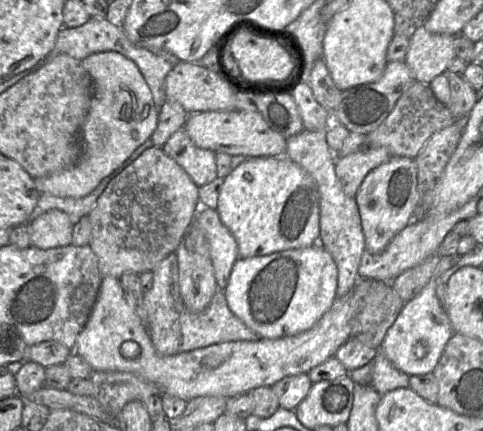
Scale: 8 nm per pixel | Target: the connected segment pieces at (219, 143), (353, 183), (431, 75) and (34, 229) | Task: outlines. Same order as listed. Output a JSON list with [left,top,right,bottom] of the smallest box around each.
[[184,109,287,156],[335,146,391,198],[405,24,456,84],[30,210,73,250]]

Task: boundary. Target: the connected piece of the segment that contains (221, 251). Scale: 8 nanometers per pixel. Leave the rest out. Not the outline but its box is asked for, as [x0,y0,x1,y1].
[194,207,239,290]

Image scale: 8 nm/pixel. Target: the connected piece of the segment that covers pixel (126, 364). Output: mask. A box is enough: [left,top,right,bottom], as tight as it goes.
[74,277,372,402]

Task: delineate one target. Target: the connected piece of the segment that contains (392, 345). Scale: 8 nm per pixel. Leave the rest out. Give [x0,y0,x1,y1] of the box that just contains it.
[379,276,455,376]

